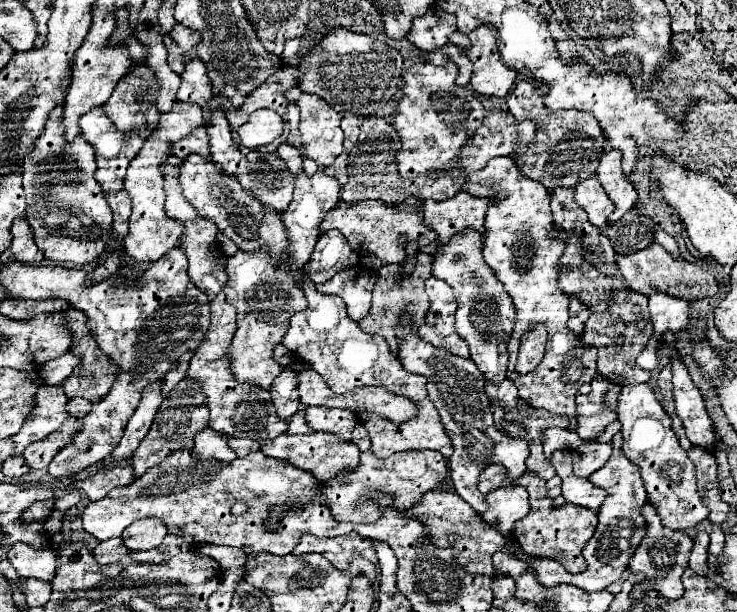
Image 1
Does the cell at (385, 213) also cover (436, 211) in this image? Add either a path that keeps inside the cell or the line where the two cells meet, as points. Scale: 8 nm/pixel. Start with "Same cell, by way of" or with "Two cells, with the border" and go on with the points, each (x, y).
Two cells, with the border (398, 203), (398, 207), (401, 210), (420, 208), (424, 209), (424, 223), (437, 231), (438, 238), (433, 243), (426, 247), (419, 248)

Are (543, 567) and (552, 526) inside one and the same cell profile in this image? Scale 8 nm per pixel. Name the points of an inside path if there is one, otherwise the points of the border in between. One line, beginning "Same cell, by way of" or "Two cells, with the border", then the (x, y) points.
Two cells, with the border (532, 557), (555, 559), (565, 567), (567, 572), (572, 572), (573, 574), (583, 572)

